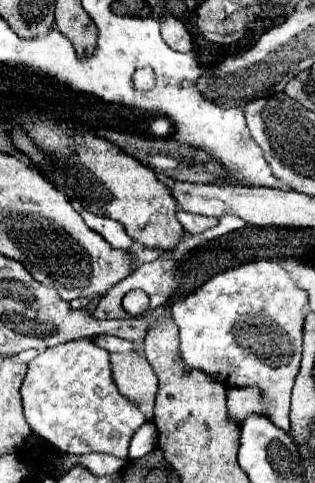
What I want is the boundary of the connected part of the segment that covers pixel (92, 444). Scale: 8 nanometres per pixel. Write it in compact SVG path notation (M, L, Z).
M89 338L63 342L59 346L47 348L41 354L37 354L29 362L29 370L27 370L23 386L21 386L21 396L23 396L25 418L27 418L31 430L57 450L71 452L75 456L103 452L103 454L111 454L117 458L127 458L129 442L131 442L133 434L145 424L143 412L133 402L127 402L127 398L123 398L123 394L119 394L119 390L113 382L111 366L109 366L109 352L95 346Z

